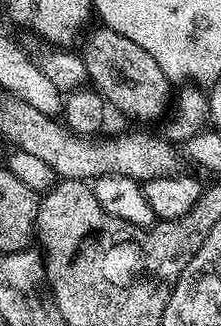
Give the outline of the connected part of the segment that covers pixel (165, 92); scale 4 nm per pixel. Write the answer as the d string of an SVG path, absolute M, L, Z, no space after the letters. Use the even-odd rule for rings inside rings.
M95 27L84 36L85 48L79 51L85 62L88 82L100 92L112 110L114 107L129 119L157 119L161 114L164 116L171 107L171 81L163 73L159 61L155 61L147 49L135 45L135 41L115 33L110 27Z

